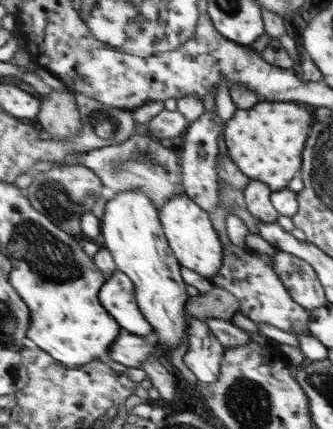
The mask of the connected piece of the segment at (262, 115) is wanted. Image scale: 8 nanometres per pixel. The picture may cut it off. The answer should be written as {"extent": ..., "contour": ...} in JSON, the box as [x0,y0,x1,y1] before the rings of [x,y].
{"extent":[225,99,313,192],"contour":[[[262,99],[253,109],[239,109],[233,119],[227,121],[225,139],[229,155],[239,169],[252,180],[269,185],[273,192],[288,188],[301,171],[303,151],[307,145],[313,115],[295,103],[273,103]]]}

